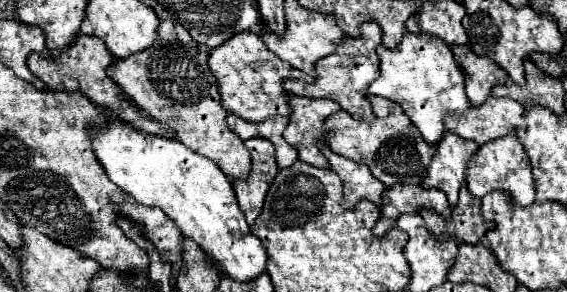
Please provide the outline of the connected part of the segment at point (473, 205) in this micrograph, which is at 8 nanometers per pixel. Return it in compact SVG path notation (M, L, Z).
M463 185L459 191L459 203L451 211L449 219L443 219L435 213L423 211L421 215L431 235L439 239L453 237L457 243L481 243L487 235L487 229L493 229L491 223L481 217L481 201L471 197L467 187Z

